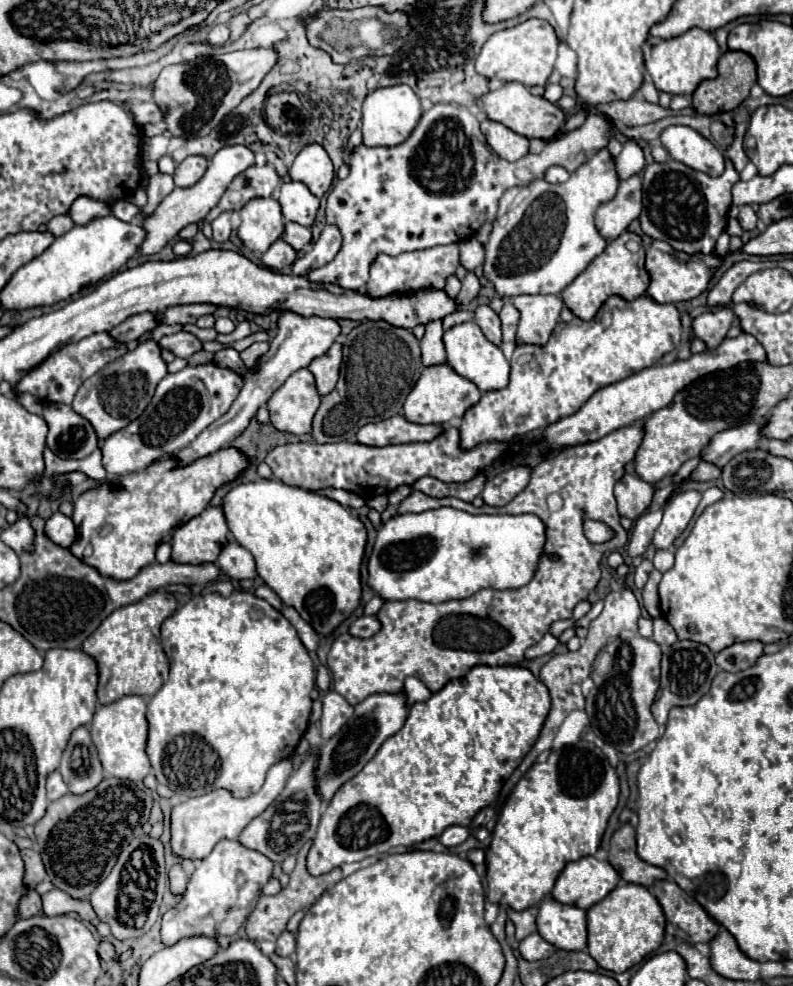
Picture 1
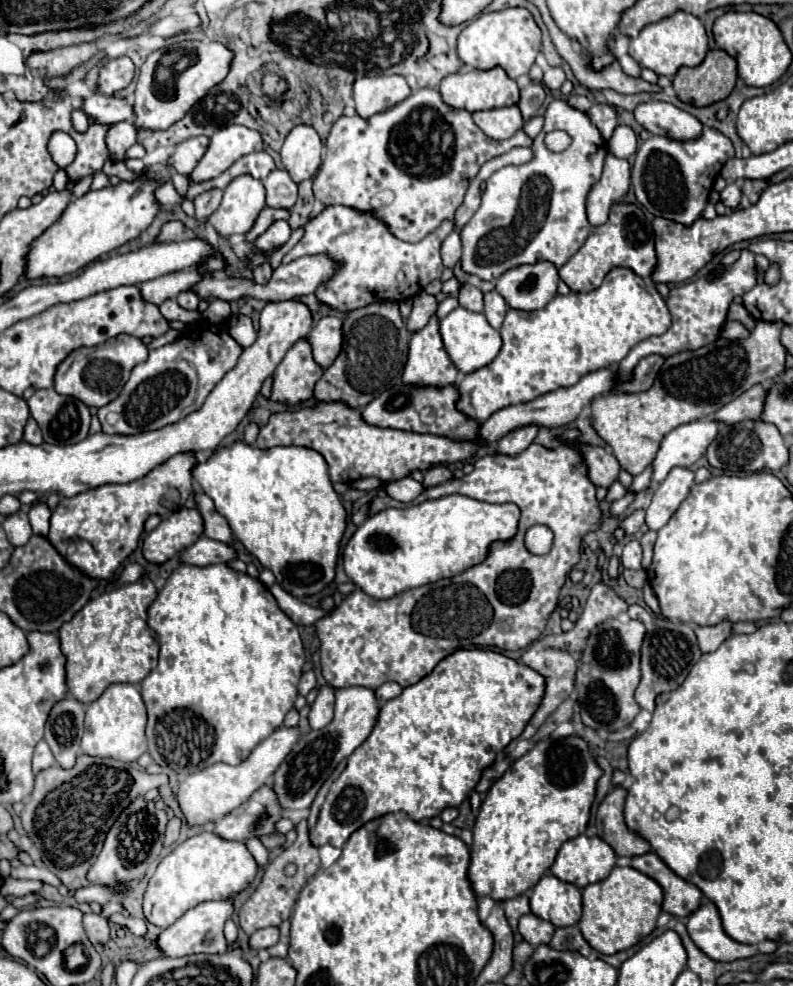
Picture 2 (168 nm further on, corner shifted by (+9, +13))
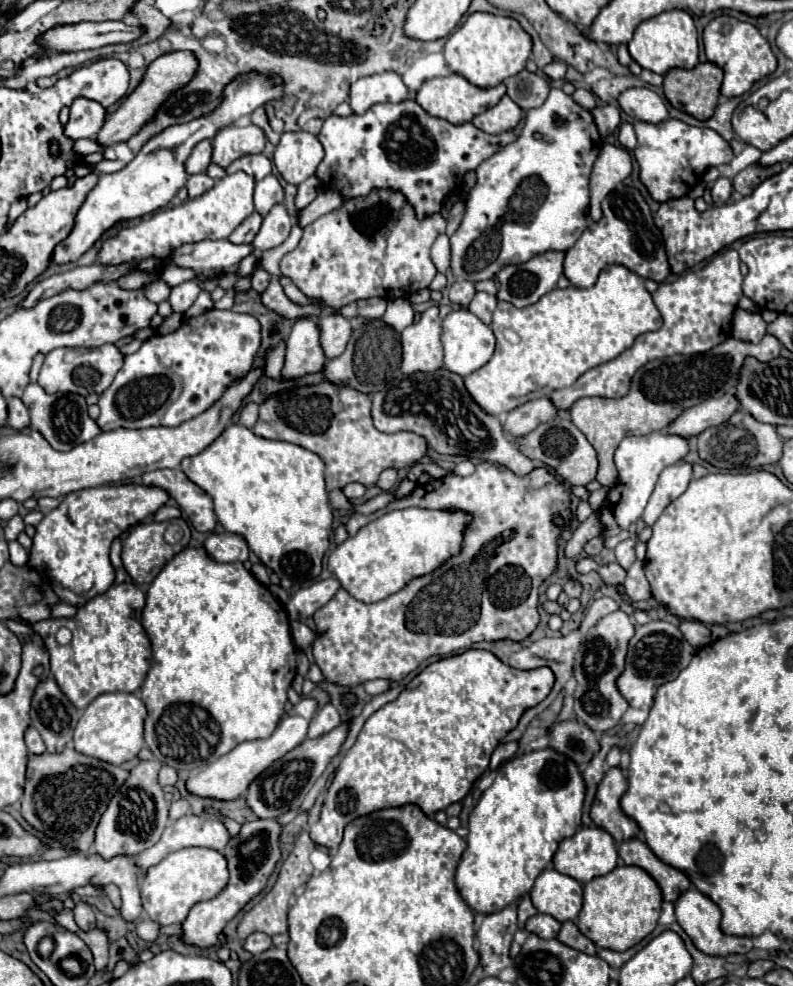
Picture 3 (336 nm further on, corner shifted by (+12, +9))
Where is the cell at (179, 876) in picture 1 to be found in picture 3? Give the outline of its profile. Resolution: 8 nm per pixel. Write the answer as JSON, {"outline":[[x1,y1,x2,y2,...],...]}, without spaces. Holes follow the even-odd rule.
{"outline":[[175,800,175,802,171,804,169,818,171,818,171,820,179,820,179,818,185,816,185,814,189,814,189,804,187,804,187,800]]}

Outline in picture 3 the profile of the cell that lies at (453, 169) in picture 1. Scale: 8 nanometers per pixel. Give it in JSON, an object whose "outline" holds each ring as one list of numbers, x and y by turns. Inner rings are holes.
{"outline":[[415,100,375,104,363,116,329,116,325,120,319,132,325,158,315,176,325,188,333,188,345,200,367,196,377,188,401,192,415,216,423,220,425,216,439,214,443,198,459,192,465,172,477,168,483,160,515,140,517,136,513,132,491,136,471,122,455,126,443,118,435,118]]}

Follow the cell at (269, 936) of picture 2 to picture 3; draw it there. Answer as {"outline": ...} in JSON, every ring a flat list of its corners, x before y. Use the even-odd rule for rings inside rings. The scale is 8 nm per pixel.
{"outline":[[253,932,249,934,245,940,243,940,243,948,249,952,249,954,261,954,265,950,269,950,273,946,271,942,271,936,263,934,263,932]]}

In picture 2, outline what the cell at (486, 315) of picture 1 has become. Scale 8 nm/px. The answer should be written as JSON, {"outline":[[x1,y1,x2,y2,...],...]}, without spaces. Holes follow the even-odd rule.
{"outline":[[464,284,464,286,460,288,458,300,460,300,460,306,466,308,466,310,472,310,472,312,482,312,482,310,484,310,482,292,480,292,476,286]]}

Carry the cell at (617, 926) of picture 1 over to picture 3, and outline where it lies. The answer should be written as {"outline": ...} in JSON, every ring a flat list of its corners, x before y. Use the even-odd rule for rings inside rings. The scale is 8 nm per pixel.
{"outline":[[617,866,613,872,585,884,577,926,597,948,625,952,655,930,661,904,661,890,645,870,639,870,639,866]]}

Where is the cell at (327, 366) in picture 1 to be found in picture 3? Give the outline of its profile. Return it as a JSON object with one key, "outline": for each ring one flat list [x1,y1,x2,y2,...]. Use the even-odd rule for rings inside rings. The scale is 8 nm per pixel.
{"outline":[[325,314,317,320,317,326,325,358,333,360,339,354,343,354,347,340,351,336,351,322,337,314]]}

